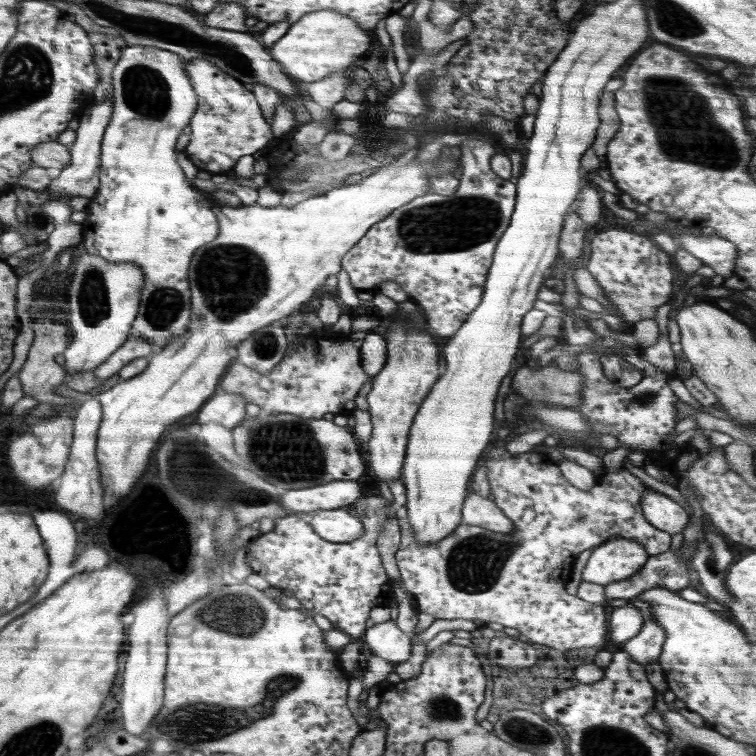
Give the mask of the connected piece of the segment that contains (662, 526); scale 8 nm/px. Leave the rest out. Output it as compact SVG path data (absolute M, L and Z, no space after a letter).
M652 489L643 494L641 511L652 526L672 536L682 533L690 517L679 502Z

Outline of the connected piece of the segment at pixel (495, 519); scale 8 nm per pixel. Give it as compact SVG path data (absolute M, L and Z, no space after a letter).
M469 492L461 510L461 523L481 526L497 533L511 533L514 523L488 497Z

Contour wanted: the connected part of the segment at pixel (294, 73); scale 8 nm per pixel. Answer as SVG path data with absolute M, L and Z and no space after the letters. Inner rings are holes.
M320 10L305 14L298 22L290 25L284 38L270 48L272 58L279 62L285 74L302 86L324 79L339 70L357 67L370 52L372 36L369 31L333 10Z

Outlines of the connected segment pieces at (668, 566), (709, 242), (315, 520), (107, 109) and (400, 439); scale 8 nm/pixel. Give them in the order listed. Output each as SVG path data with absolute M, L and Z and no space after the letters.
M684 546L679 548L680 554L668 549L663 554L650 556L638 573L627 580L612 582L604 586L606 599L632 599L652 588L666 588L681 592L691 586L690 574L684 566Z
M678 234L678 242L688 254L700 258L704 264L711 266L716 274L723 278L730 278L734 274L736 262L736 246L726 242L720 236L692 236L692 234Z
M343 508L314 511L308 519L314 532L328 542L352 542L364 532L360 519Z
M104 100L102 103L95 103L89 113L79 117L76 141L69 148L71 163L61 170L59 177L51 180L47 190L53 196L84 196L91 198L96 194L99 187L100 155L102 140L113 112L114 100Z
M396 320L384 338L387 344L386 363L371 380L372 388L367 395L367 411L371 414L373 429L365 449L370 454L368 464L371 466L371 474L390 482L401 478L410 427L422 401L440 378L440 372L438 346L423 328L417 329L407 325L406 321Z

